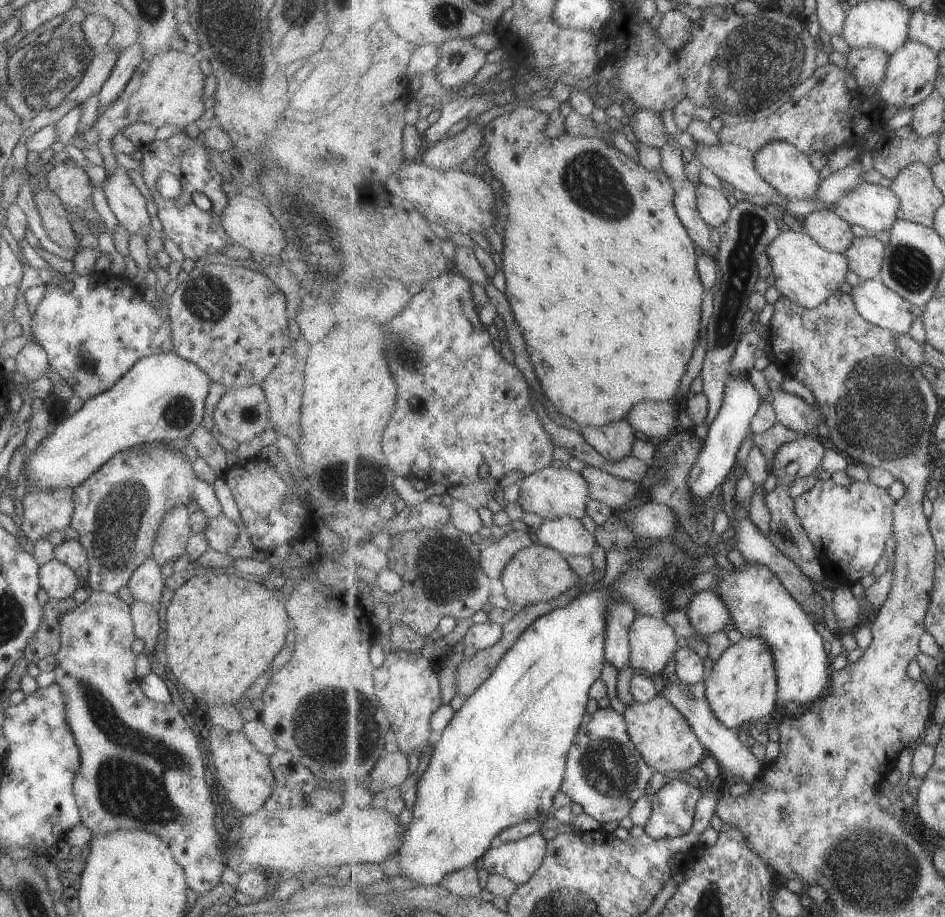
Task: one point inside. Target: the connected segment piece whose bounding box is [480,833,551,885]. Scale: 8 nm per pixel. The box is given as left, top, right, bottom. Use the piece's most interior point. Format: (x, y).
(520, 861)

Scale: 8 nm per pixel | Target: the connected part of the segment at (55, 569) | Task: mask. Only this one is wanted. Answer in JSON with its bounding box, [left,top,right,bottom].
[39,559,83,600]

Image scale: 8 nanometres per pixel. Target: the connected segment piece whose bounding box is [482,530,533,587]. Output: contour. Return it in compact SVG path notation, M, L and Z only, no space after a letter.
M513 530L499 541L493 540L487 548L483 548L482 566L500 587L506 567L518 552L532 545L532 536L528 531Z

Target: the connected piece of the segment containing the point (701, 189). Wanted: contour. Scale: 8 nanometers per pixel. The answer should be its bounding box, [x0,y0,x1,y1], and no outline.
[697,184,733,230]

